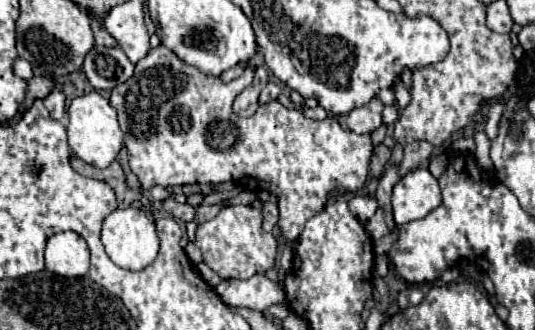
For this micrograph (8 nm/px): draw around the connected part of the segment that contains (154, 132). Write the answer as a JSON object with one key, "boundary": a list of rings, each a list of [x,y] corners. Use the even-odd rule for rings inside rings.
{"boundary":[[[158,45],[136,63],[136,71],[126,83],[112,89],[110,105],[118,111],[118,121],[124,131],[124,145],[130,155],[130,169],[140,179],[142,189],[148,191],[154,185],[218,185],[234,181],[252,191],[270,191],[278,195],[278,207],[282,211],[278,225],[282,237],[286,241],[294,241],[302,233],[304,223],[322,211],[328,195],[334,189],[356,193],[360,187],[364,187],[374,147],[370,135],[354,135],[352,131],[344,131],[334,117],[312,121],[296,109],[282,107],[278,101],[258,107],[254,117],[248,119],[234,115],[232,101],[248,83],[250,67],[246,67],[238,79],[222,83],[218,77],[208,77],[196,67],[186,65],[168,47]]]}

